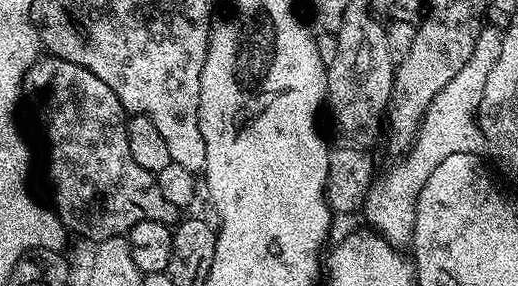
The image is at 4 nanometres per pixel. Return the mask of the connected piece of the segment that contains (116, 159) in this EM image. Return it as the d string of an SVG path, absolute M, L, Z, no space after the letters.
M48 53L37 58L36 63L28 70L22 91L25 96L33 95L40 99L42 106L48 107L44 119L48 122L48 183L52 186L50 207L73 236L81 235L97 244L115 235L127 236L138 221L158 221L169 225L177 222L178 209L170 205L170 201L166 201L162 193L158 193L153 172L142 171L128 156L126 112L114 89L110 89L106 81L98 81L98 77L82 69L82 65L74 65Z

